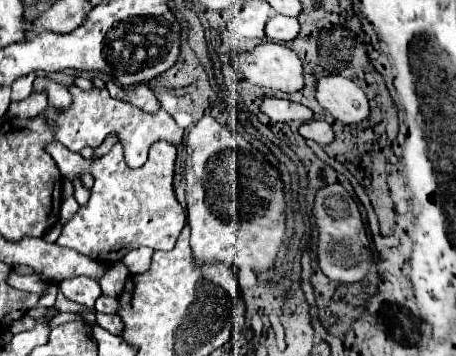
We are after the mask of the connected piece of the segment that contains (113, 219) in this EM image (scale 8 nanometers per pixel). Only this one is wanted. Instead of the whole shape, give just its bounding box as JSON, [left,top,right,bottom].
[49,142,185,266]

